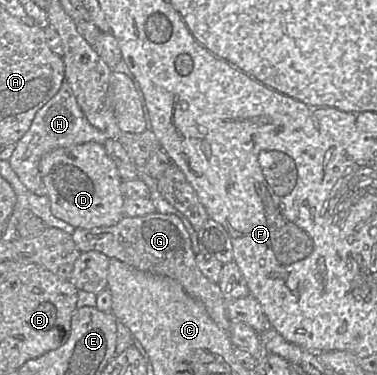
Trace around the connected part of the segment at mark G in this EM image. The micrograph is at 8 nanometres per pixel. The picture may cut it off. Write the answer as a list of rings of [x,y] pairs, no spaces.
[[[155,211],[144,216],[124,216],[114,226],[75,228],[71,236],[80,252],[98,251],[135,269],[175,279],[189,296],[204,305],[217,326],[229,334],[231,322],[226,316],[226,300],[218,284],[210,281],[198,268],[189,234],[176,215]]]

